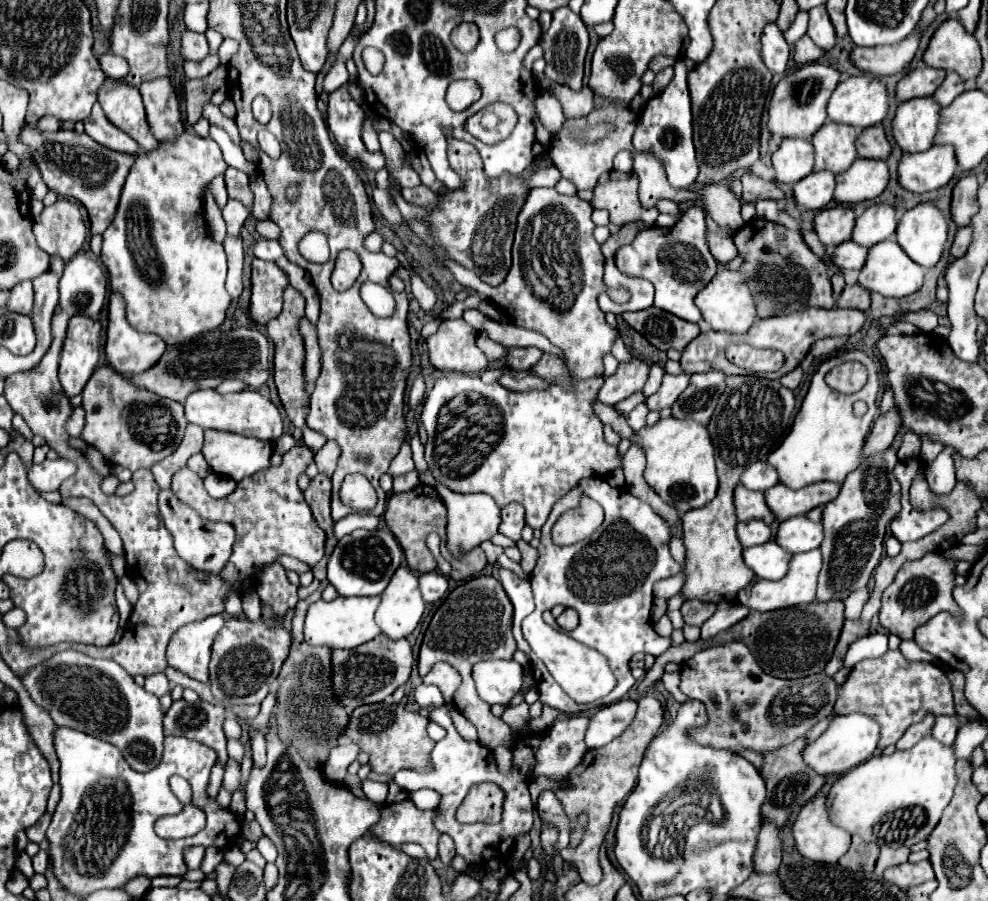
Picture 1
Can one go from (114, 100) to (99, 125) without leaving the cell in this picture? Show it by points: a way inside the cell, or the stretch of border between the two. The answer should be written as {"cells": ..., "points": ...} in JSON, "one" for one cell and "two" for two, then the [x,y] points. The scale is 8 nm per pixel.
{"cells":"two","points":[[97,102],[102,106],[106,117],[113,124],[116,124],[116,127],[128,133],[134,141],[137,141],[142,151]]}

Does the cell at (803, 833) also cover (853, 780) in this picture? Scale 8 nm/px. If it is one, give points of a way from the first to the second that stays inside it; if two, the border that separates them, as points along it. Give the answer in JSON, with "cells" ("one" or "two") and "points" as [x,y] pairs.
{"cells":"two","points":[[826,792],[829,816],[832,818],[833,822],[836,822],[836,825],[843,827],[845,830],[848,830],[852,836]]}

